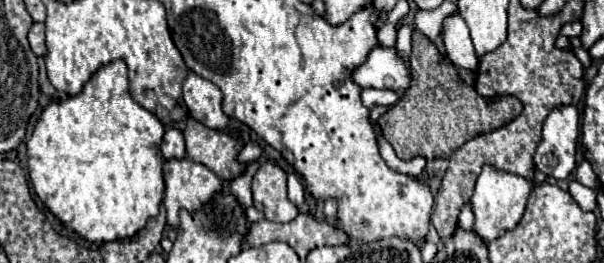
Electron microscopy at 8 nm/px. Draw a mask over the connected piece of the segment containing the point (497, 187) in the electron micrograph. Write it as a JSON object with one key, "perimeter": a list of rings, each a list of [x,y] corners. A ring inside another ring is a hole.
{"perimeter":[[[484,165],[482,173],[476,181],[474,195],[470,199],[472,207],[474,207],[474,215],[476,215],[474,233],[478,233],[484,239],[484,243],[490,243],[492,239],[500,237],[506,229],[514,229],[524,215],[526,201],[528,201],[532,189],[544,181],[546,181],[546,175],[542,175],[542,173],[534,173],[532,179],[526,179],[522,175],[494,169],[494,165]]]}

